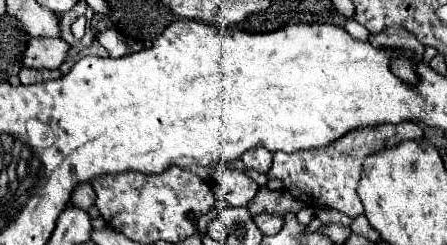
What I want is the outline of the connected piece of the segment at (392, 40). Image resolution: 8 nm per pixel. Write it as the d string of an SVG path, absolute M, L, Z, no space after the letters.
M388 27L382 33L370 35L368 41L372 45L378 45L378 47L406 47L406 49L412 49L418 59L424 53L424 45L412 33L408 33L406 29L398 29L398 27Z

